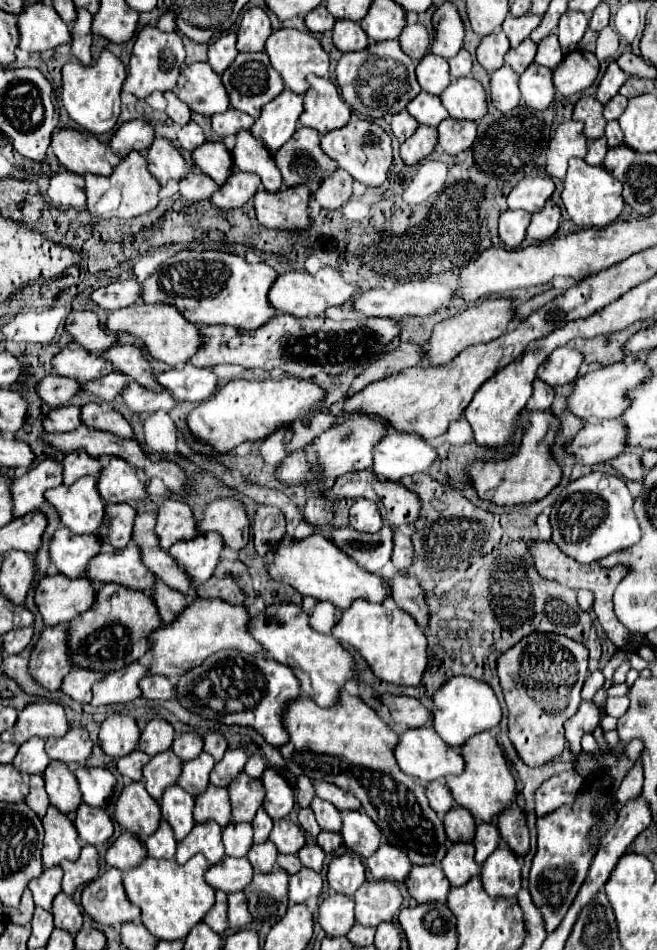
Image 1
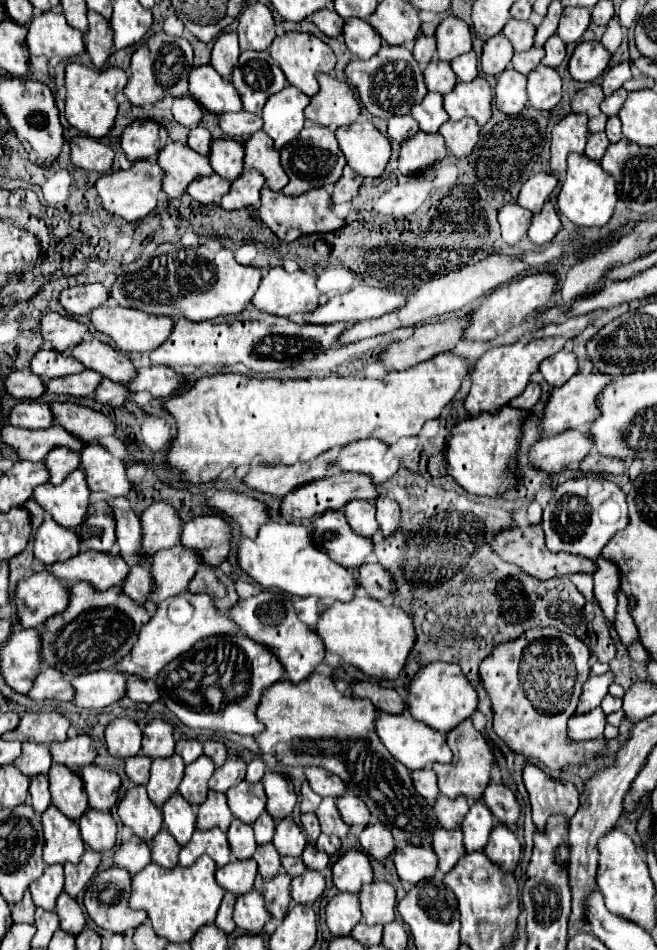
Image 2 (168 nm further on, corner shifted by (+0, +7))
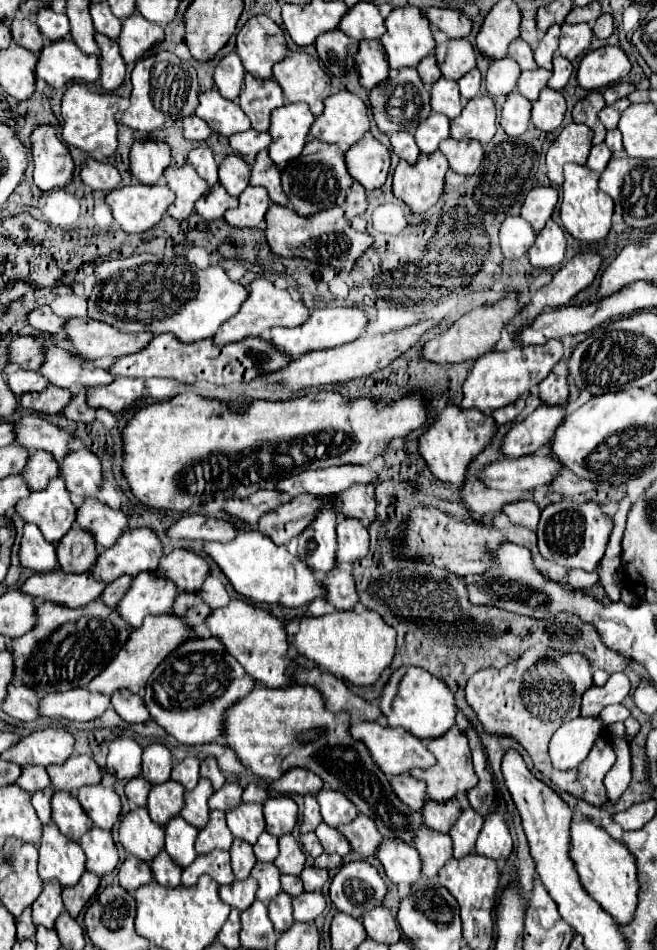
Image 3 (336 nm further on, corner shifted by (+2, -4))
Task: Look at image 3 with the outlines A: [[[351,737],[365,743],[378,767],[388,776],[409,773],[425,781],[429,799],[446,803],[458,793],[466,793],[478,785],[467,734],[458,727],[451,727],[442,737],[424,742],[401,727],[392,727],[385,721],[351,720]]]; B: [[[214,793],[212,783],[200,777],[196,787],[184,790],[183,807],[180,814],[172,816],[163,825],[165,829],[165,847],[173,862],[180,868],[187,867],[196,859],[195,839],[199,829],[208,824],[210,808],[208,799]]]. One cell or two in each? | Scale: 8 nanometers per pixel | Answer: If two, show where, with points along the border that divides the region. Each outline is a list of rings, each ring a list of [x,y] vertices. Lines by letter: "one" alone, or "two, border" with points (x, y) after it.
A: two, border (427, 742), (427, 748), (435, 757), (435, 764), (427, 768), (415, 767), (409, 772)
B: two, border (178, 815), (188, 822), (198, 830)

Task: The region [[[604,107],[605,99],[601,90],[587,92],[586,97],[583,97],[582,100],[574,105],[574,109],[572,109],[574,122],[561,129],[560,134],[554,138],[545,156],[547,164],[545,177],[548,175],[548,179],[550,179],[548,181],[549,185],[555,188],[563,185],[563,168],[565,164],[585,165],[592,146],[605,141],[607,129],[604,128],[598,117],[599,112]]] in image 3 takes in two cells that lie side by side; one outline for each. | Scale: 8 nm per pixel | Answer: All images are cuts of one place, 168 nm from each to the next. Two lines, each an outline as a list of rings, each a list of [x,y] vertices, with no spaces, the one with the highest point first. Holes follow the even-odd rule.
[[[601,90],[587,92],[586,97],[578,101],[572,109],[572,117],[575,123],[587,125],[594,133],[593,145],[605,141],[607,129],[604,128],[598,114],[605,107],[605,99]]]
[[[573,122],[561,129],[545,156],[545,177],[548,175],[549,185],[555,188],[563,185],[565,164],[585,165],[593,146],[593,137],[592,129],[584,124]]]

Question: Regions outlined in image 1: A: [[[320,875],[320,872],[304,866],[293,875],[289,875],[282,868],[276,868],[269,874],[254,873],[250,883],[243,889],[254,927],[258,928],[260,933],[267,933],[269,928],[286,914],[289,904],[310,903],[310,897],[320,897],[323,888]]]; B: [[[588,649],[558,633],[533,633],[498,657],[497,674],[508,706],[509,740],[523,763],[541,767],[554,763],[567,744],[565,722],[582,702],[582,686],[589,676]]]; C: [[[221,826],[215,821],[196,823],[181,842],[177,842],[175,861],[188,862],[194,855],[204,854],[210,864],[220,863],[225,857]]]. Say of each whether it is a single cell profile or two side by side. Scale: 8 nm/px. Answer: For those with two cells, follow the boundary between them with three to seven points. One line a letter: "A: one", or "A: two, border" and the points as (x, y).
A: two, border (289, 875), (287, 890), (289, 903)
B: one
C: one

